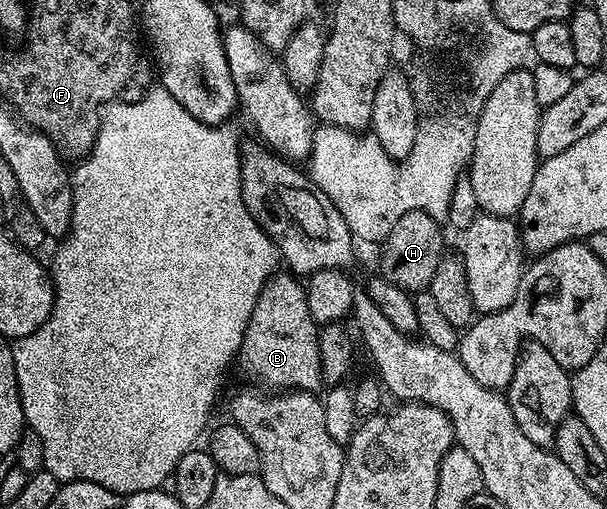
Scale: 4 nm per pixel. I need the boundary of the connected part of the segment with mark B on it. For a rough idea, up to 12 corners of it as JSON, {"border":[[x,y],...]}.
{"border":[[276,272],[237,354],[268,390],[324,384],[304,282]]}

